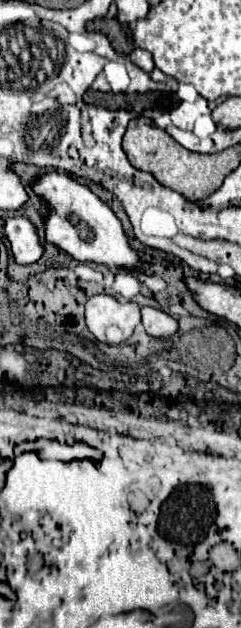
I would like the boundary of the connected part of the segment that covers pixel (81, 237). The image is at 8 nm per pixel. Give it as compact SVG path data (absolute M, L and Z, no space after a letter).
M48 171L36 175L34 183L30 185L30 191L40 199L42 207L48 211L44 219L46 243L64 249L76 261L94 261L122 269L146 267L144 263L140 263L140 257L130 249L120 219L86 185L80 185L78 181L74 181L64 173Z

